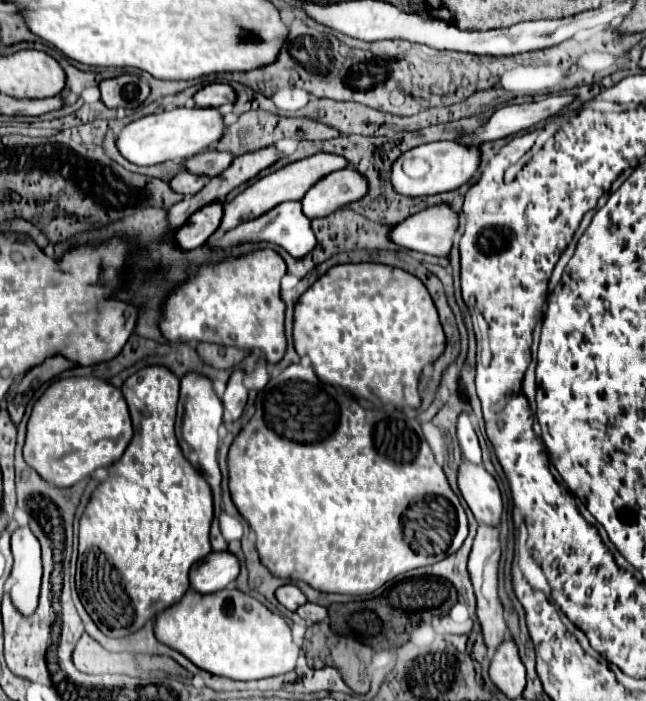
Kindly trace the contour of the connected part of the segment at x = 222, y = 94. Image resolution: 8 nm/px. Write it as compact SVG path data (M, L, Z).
M209 84L195 94L195 106L199 108L219 108L223 104L233 104L233 102L235 102L235 92L227 84Z

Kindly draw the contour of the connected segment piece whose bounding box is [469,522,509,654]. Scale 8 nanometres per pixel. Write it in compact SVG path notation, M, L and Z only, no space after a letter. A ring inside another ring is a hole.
M479 522L477 528L477 536L473 540L473 550L469 554L469 574L471 574L471 582L475 586L475 596L477 596L477 616L483 628L483 642L489 650L489 654L493 654L503 638L507 638L507 624L503 618L503 606L499 602L497 596L497 566L499 566L499 556L501 556L501 548L499 548L499 530L487 524Z

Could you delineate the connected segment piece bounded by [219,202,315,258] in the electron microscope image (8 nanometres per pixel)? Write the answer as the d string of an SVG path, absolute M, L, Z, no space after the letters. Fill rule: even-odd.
M283 202L283 204L275 206L273 210L269 210L267 214L239 224L237 228L229 230L223 240L219 240L219 246L231 246L231 244L239 244L239 242L259 242L259 240L277 244L295 258L309 254L311 248L315 246L315 236L311 230L311 220L301 212L301 202Z

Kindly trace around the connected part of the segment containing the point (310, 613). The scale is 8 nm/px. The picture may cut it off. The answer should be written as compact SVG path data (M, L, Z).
M305 602L303 606L297 608L297 614L307 622L307 624L315 624L315 622L321 622L327 618L327 610L319 604L313 604L313 602Z

